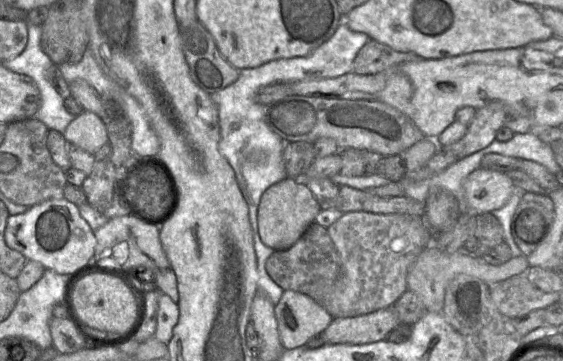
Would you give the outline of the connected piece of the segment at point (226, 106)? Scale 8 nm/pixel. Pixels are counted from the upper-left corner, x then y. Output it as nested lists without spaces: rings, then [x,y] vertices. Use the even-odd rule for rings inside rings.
[[[342,21],[332,37],[308,55],[281,58],[255,68],[239,69],[239,77],[234,83],[211,94],[211,98],[218,109],[219,152],[233,169],[239,189],[248,206],[248,216],[253,232],[253,246],[256,255],[258,291],[265,294],[273,305],[279,301],[284,290],[270,278],[266,271],[266,261],[275,250],[263,244],[258,235],[257,211],[264,191],[287,177],[283,161],[283,149],[286,141],[272,132],[266,125],[264,121],[264,105],[256,103],[254,95],[259,88],[271,84],[289,84],[299,81],[335,78],[352,72],[353,61],[357,53],[369,40],[371,40],[369,35],[352,31]],[[262,152],[264,152],[265,158],[260,159],[260,153]],[[251,154],[256,155],[258,159],[250,158],[249,155]]]

